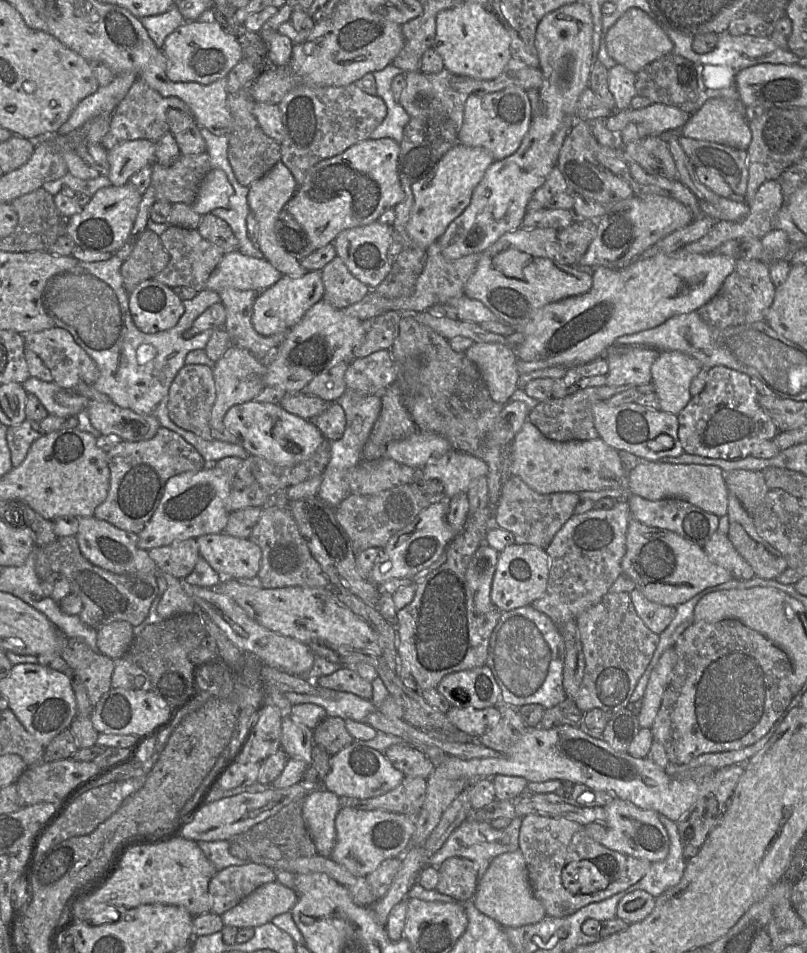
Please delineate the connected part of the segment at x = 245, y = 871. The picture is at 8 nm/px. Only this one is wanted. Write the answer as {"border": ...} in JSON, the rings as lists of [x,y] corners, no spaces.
{"border":[[[252,861],[218,871],[209,882],[211,912],[223,915],[258,887],[276,879],[274,869]]]}

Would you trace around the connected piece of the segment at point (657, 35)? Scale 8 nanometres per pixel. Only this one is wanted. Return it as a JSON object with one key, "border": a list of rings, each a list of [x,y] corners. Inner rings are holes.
{"border":[[[629,8],[623,13],[607,31],[605,44],[608,55],[634,74],[650,62],[673,50],[673,42],[663,27],[655,18],[639,8]]]}

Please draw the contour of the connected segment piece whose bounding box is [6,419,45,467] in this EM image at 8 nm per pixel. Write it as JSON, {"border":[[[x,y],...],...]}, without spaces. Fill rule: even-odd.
{"border":[[[29,419],[20,425],[8,427],[6,439],[13,467],[18,467],[24,461],[32,443],[44,434],[40,423]]]}

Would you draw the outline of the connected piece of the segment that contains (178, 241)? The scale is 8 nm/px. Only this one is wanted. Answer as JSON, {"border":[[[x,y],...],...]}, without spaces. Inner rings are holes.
{"border":[[[169,225],[160,239],[169,254],[169,262],[154,279],[171,288],[191,287],[198,292],[206,289],[207,280],[223,258],[224,251],[203,238],[198,229]]]}

